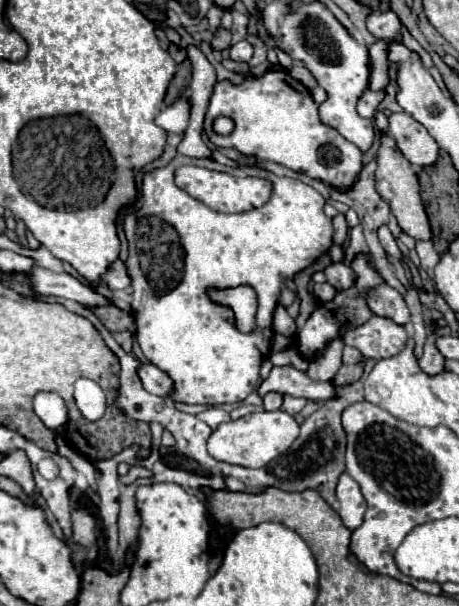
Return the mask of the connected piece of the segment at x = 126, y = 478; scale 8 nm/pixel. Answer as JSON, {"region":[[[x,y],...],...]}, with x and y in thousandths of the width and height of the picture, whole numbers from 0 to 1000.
{"region":[[[290,767],[281,774],[281,781],[261,785],[259,792],[266,799],[281,800],[281,797],[290,797],[303,787],[329,787],[329,777],[307,767]]]}

